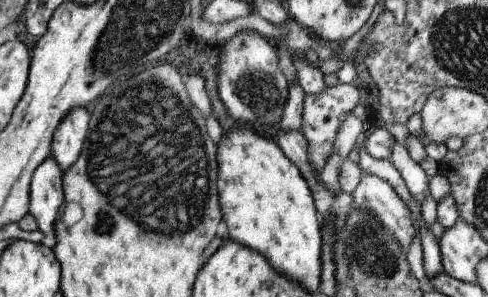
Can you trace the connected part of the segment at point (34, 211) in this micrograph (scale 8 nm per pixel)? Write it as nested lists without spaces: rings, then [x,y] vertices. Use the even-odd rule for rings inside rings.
[[[50,156],[40,164],[31,181],[29,214],[37,221],[37,230],[44,234],[41,244],[52,249],[55,246],[55,225],[64,207],[64,170]]]

